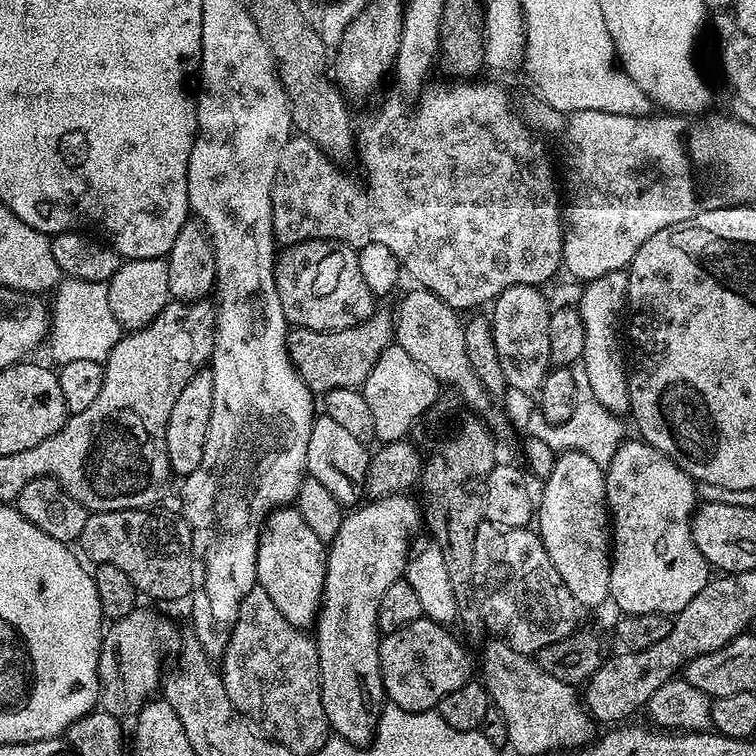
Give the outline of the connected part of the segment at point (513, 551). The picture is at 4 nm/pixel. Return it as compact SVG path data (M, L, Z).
M487 522L478 526L478 534L474 538L474 594L485 629L525 654L538 653L544 646L566 638L578 628L576 599L570 590L566 590L566 582L558 578L558 570L554 570L550 554L546 554L544 543L531 527L504 528Z

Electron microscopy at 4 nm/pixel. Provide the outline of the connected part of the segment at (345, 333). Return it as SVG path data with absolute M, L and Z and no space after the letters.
M377 310L366 322L346 330L319 332L305 328L292 328L288 334L288 356L306 386L314 394L323 394L339 388L360 388L366 382L378 354L394 342L396 325L391 311Z

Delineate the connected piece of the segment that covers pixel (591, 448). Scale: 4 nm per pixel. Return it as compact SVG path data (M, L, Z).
M583 362L571 365L571 370L574 374L574 386L578 386L578 402L574 406L574 414L570 414L570 418L561 424L544 424L538 434L542 442L546 442L546 446L550 446L557 454L576 452L579 456L585 456L601 466L606 466L626 439L625 421L606 410L606 406L602 406L598 398L594 398L594 390L590 390L590 377L586 375Z

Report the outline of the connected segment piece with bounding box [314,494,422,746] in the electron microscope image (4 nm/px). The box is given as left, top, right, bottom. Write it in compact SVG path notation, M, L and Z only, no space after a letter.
M395 494L369 499L369 504L356 506L345 515L338 534L327 545L328 565L324 597L320 603L320 615L314 625L314 639L318 650L318 670L320 671L320 693L322 710L328 715L329 729L346 742L367 746L376 737L376 727L380 711L385 706L384 683L380 669L380 638L378 626L378 606L382 594L390 590L396 580L405 575L410 559L408 552L408 532L421 531L422 508L411 500L408 494Z

